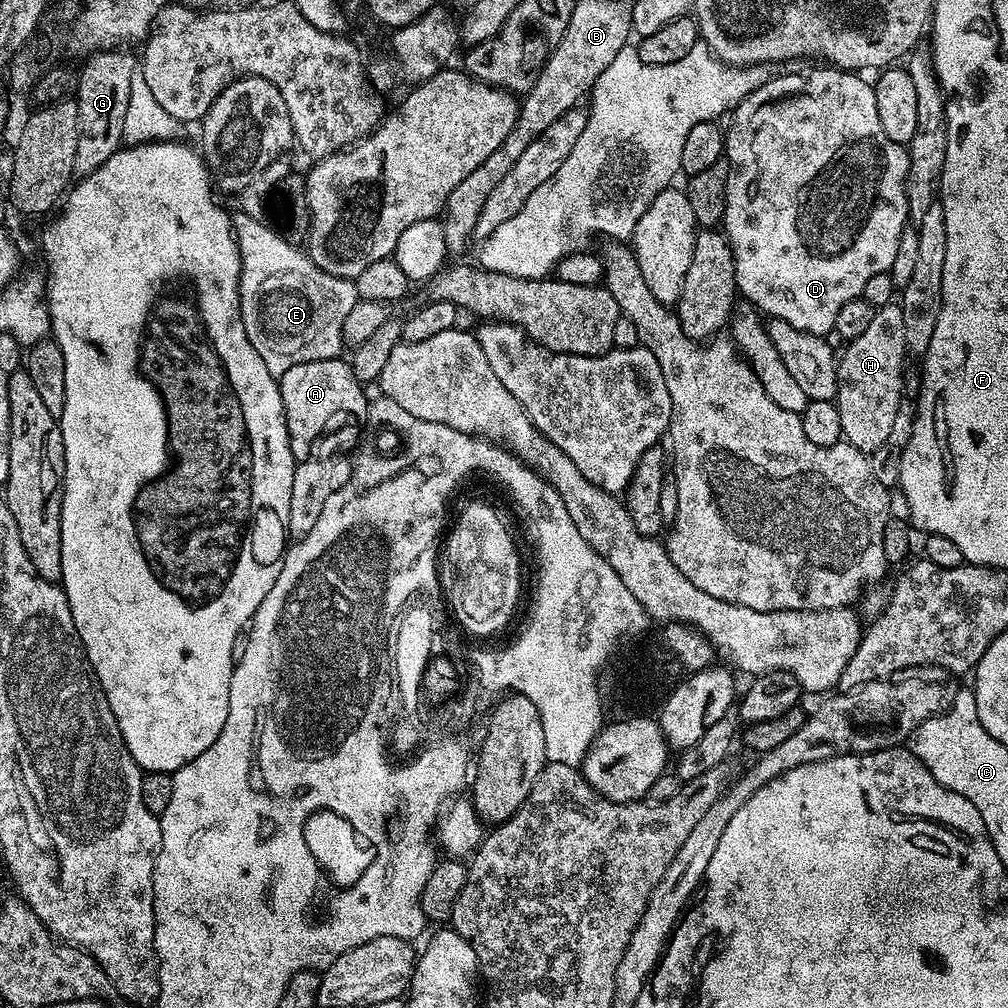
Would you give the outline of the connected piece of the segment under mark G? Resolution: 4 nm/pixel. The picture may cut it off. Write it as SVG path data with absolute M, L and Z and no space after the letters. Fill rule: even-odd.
M123 47L93 52L87 57L84 68L79 69L80 85L74 94L78 106L78 151L74 154L74 173L77 177L89 176L106 158L120 151L124 135L122 122L126 118L126 102L130 98L130 78L137 71L138 60Z

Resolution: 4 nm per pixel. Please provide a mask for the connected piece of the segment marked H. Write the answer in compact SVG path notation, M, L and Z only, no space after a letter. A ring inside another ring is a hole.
M899 303L876 309L874 322L858 338L847 341L845 348L848 349L839 353L836 365L838 386L834 401L838 414L842 414L843 439L860 452L873 454L891 438L900 412L900 395L906 391L904 356L908 347Z

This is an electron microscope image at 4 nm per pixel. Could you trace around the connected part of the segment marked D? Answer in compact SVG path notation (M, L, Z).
M816 66L805 76L773 75L735 108L730 116L732 125L726 128L724 151L730 162L730 178L726 182L722 231L734 254L737 293L743 298L745 296L748 299L745 301L765 317L790 322L790 326L815 336L827 337L835 329L838 310L842 310L846 302L863 297L869 278L874 278L874 274L888 273L894 262L894 253L898 250L898 238L902 238L904 229L910 224L906 202L908 150L905 145L895 144L886 138L886 130L882 130L882 121L878 119L875 87L864 79L863 75L831 66Z

